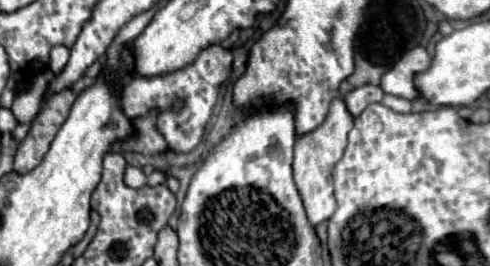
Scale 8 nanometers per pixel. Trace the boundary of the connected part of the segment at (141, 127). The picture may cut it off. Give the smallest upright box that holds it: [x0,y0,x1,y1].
[121,115,167,155]

